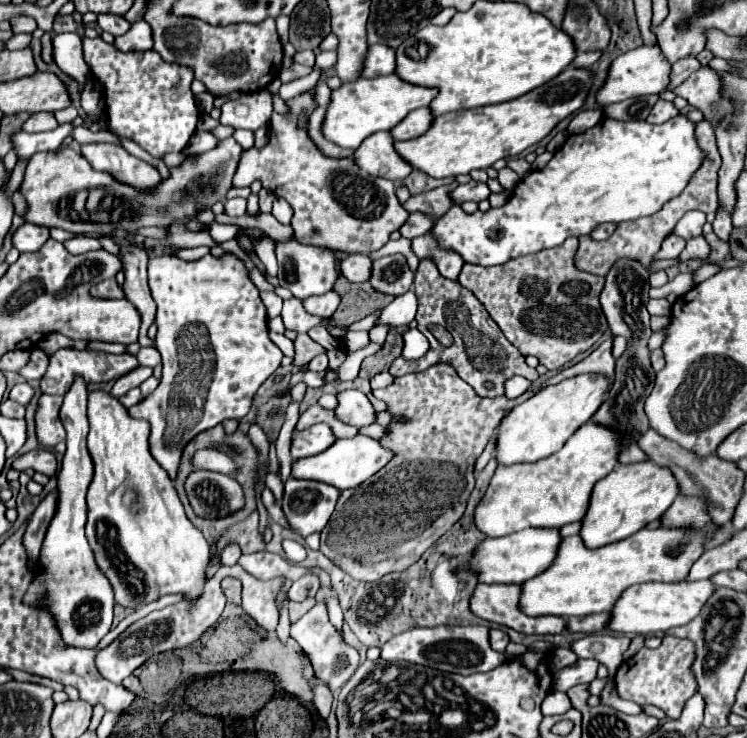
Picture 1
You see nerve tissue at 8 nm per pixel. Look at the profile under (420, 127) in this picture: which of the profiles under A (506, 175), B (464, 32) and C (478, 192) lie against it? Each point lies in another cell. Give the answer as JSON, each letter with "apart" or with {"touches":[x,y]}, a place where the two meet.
{"A":"apart","B":{"touches":[430,112]},"C":"apart"}

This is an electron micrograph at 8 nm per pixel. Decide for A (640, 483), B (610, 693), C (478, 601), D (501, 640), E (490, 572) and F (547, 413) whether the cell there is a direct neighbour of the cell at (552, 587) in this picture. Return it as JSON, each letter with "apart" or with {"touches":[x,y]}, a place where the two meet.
{"A":{"touches":[607,544]},"B":"apart","C":{"touches":[533,616]},"D":"apart","E":{"touches":[545,568]},"F":"apart"}

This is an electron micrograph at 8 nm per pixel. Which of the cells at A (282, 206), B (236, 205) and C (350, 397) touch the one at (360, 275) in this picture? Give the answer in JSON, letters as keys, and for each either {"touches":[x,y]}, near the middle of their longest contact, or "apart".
{"A":"apart","B":"apart","C":"apart"}

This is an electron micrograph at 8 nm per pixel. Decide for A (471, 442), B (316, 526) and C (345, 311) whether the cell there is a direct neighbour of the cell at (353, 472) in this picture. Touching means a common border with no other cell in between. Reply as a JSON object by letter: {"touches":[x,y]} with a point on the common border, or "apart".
{"A":{"touches":[375,472]},"B":{"touches":[316,480]},"C":"apart"}

